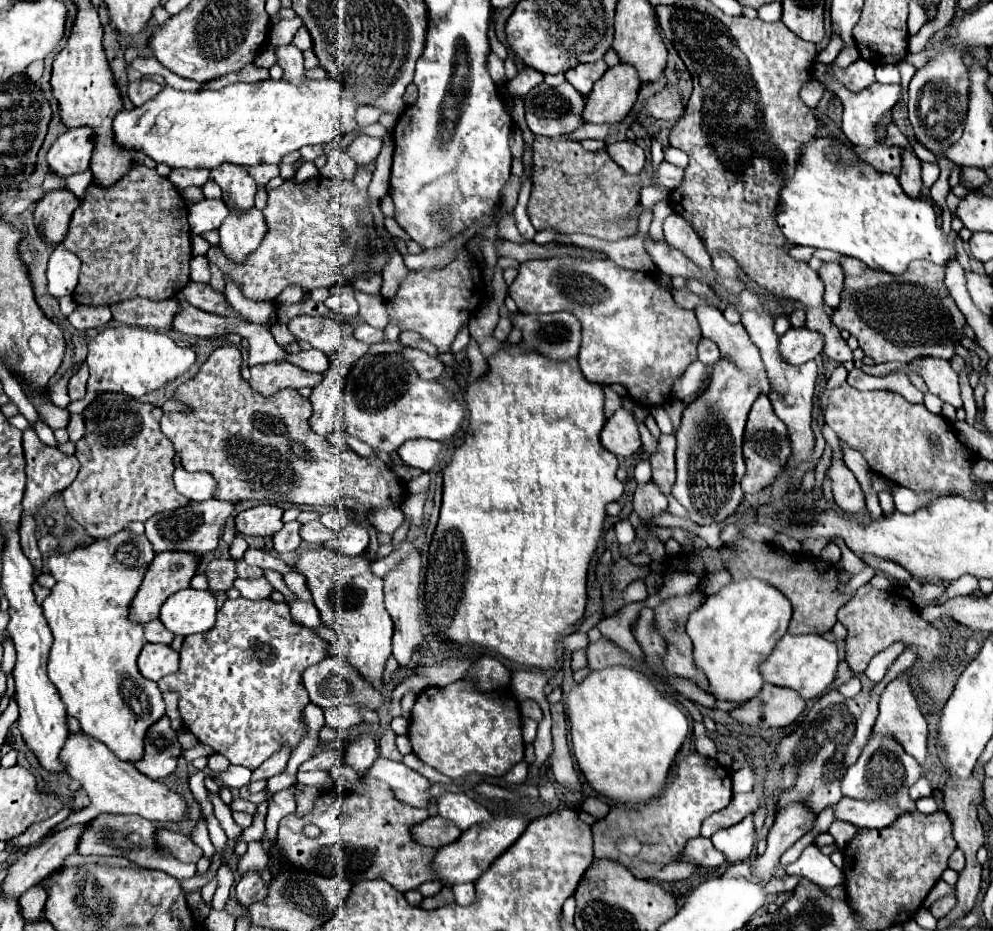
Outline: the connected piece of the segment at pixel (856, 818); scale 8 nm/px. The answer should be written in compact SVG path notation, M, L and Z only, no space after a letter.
M843 797L839 803L831 805L833 815L837 821L847 821L857 827L867 827L867 829L883 829L891 825L901 811L883 803L883 801L857 801Z

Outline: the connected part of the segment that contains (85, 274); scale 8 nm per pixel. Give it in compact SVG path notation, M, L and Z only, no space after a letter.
M135 165L109 189L91 183L85 199L73 211L63 247L83 263L73 293L79 305L113 305L133 297L165 301L189 283L187 205L171 181L155 169Z

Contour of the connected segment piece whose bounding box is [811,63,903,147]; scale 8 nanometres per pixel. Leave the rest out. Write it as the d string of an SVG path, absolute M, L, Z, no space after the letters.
M815 63L813 65L813 71L811 71L811 75L813 75L813 79L817 79L819 83L823 83L829 91L833 91L839 99L841 99L841 103L843 103L843 107L845 107L845 111L843 111L843 125L841 125L841 129L843 129L843 133L847 135L847 139L853 143L853 145L863 145L863 147L869 147L869 145L875 145L875 137L873 137L873 127L881 121L881 117L883 117L883 113L885 111L889 111L899 99L901 99L901 93L903 93L903 87L901 87L901 83L895 83L895 85L883 85L883 83L873 83L869 89L863 89L861 93L853 93L853 91L849 91L849 89L845 89L833 75L831 75L831 71L829 71L829 67L827 65L819 65L819 63Z

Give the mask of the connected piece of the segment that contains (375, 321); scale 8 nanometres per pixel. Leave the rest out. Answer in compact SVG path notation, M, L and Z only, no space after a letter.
M353 289L355 293L355 299L359 301L359 313L361 317L371 325L371 327L377 327L377 329L385 329L385 325L389 323L387 315L385 315L385 299L383 297L371 297L363 291L357 291Z

